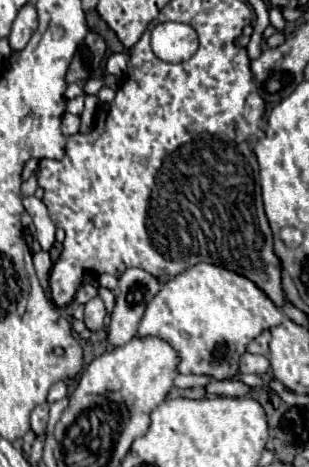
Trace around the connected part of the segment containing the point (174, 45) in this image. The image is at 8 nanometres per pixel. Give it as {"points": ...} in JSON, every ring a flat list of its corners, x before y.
{"points":[[164,22,152,30,152,52,164,62,184,62,198,50,198,38,186,24]]}

